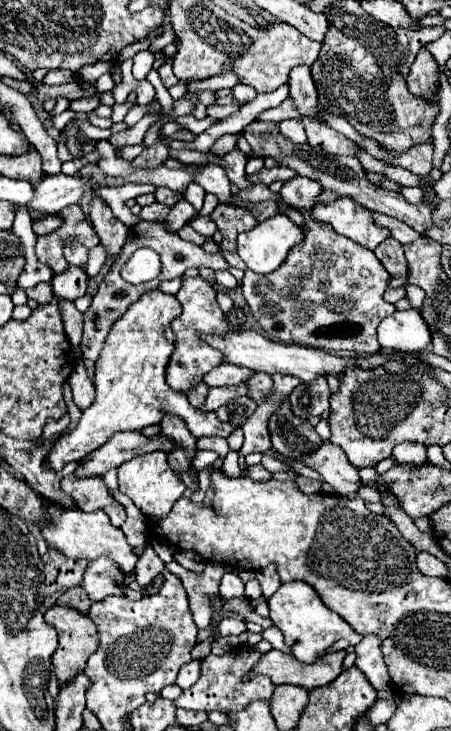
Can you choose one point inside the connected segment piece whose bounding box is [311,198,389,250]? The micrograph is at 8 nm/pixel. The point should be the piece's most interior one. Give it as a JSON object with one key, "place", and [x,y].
{"place":[346,217]}

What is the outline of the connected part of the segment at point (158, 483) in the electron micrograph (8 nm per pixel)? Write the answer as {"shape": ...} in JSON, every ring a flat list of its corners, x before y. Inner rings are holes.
{"shape":[[163,452,143,454,143,456,135,456,129,462,123,462,117,468,117,476,119,476,119,490,123,494,127,494,135,502,135,506,151,520,165,518,171,512,173,504,185,492,183,482,179,482,179,478,175,478,171,466,167,464,167,454,163,454]]}

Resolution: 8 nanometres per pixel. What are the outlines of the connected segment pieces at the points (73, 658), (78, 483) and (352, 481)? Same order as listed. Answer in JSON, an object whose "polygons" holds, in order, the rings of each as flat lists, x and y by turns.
{"polygons":[[[53,606,53,608,49,608,45,612,45,622,49,626,53,626,57,630,57,634,59,634,59,646,51,656,51,664,53,664,53,672,59,678,59,684,65,686,83,670,87,658,97,650,97,646,99,646,97,628,93,626,93,622,87,616,83,616,83,614,75,612,75,610,59,608,59,606]],[[75,474,65,476,61,480,63,492,67,492,83,512,103,510,113,526,123,526,125,522,125,508,119,506,109,494,103,478,75,478]],[[325,442,323,448,315,450,311,458,301,458,307,466,317,470,325,482,329,482,339,494,353,496,363,484,359,480,357,468,347,460,345,452,337,446]]]}

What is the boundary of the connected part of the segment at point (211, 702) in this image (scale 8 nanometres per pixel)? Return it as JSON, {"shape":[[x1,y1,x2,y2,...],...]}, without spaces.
{"shape":[[239,646,223,656,209,654,205,660,201,660,199,680,175,700,177,708,203,710,203,712,213,712,213,710,239,712,239,710,245,710,255,700,269,700,273,694,273,688,275,688,269,678,255,676,255,678,243,680,243,676,249,674,249,670,253,668,253,664,259,662,259,658,261,658,261,654,251,646]]}

